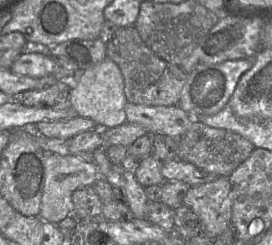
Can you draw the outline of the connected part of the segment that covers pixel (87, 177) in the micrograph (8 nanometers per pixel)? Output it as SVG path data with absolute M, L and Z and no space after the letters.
M44 151L44 186L41 197L39 218L58 224L73 214L72 194L75 190L92 186L99 178L99 172L94 163L87 157L78 155L61 155L51 151Z

